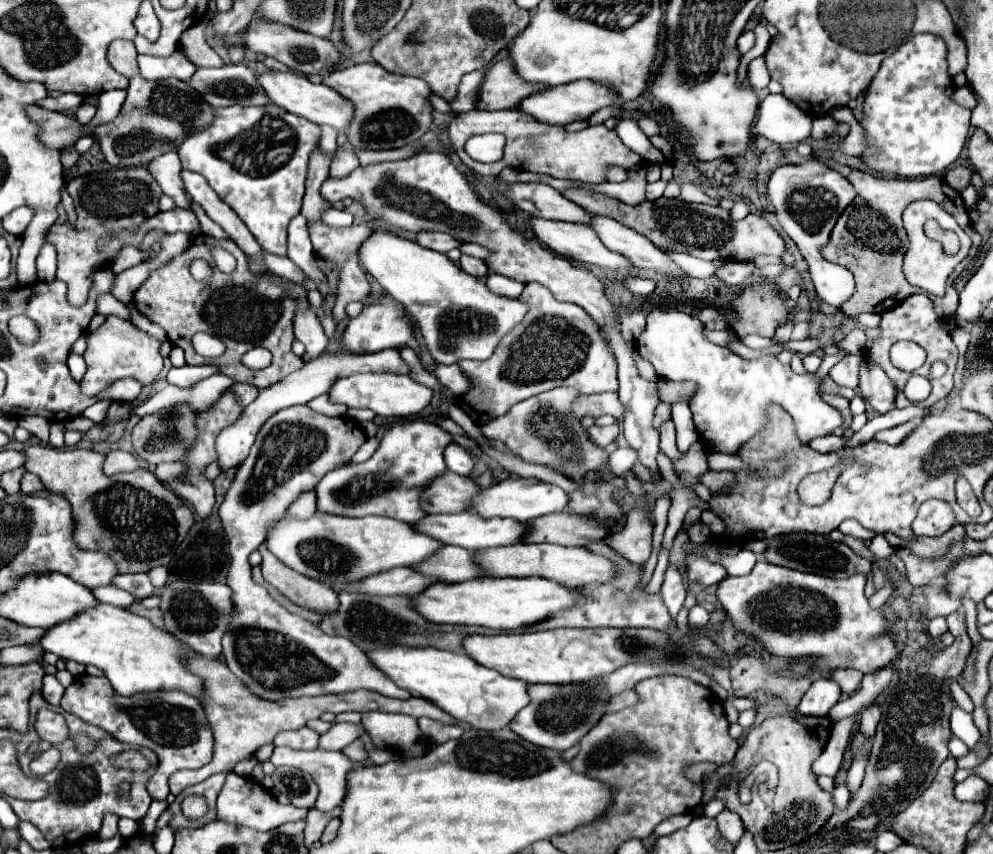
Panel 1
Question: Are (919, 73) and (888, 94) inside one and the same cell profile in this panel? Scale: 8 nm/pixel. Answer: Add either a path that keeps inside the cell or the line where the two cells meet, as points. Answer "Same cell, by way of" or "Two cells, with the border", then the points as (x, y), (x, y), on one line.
Same cell, by way of (903, 81)

